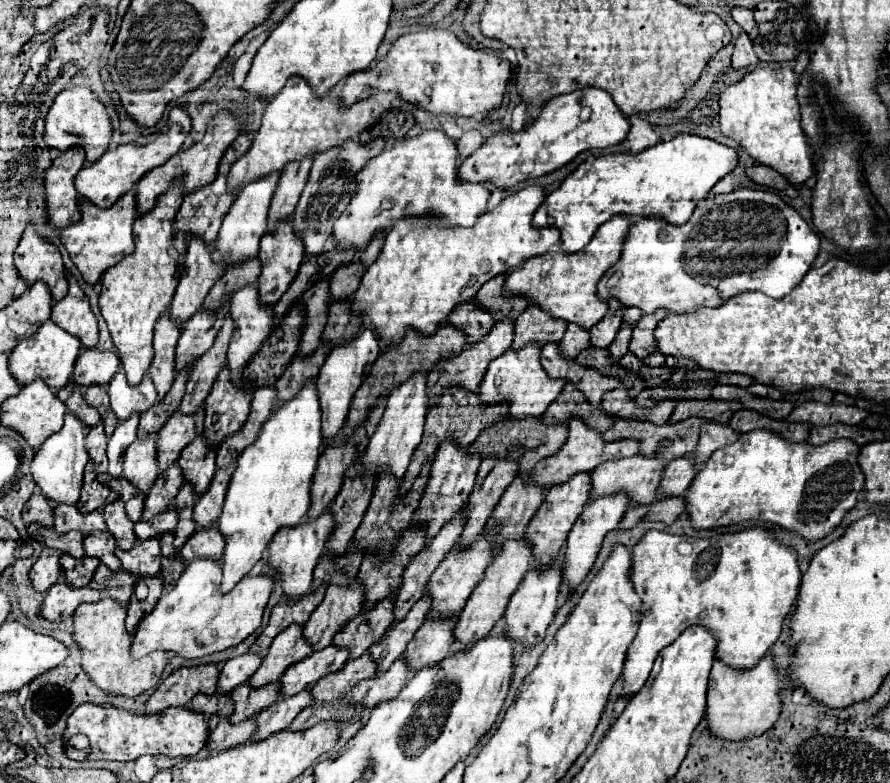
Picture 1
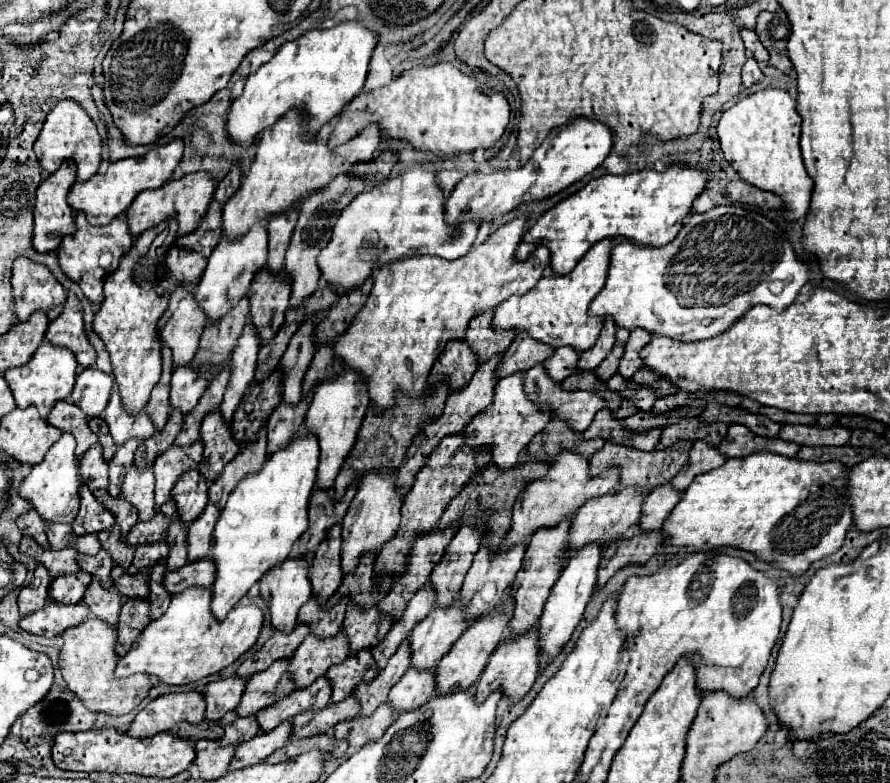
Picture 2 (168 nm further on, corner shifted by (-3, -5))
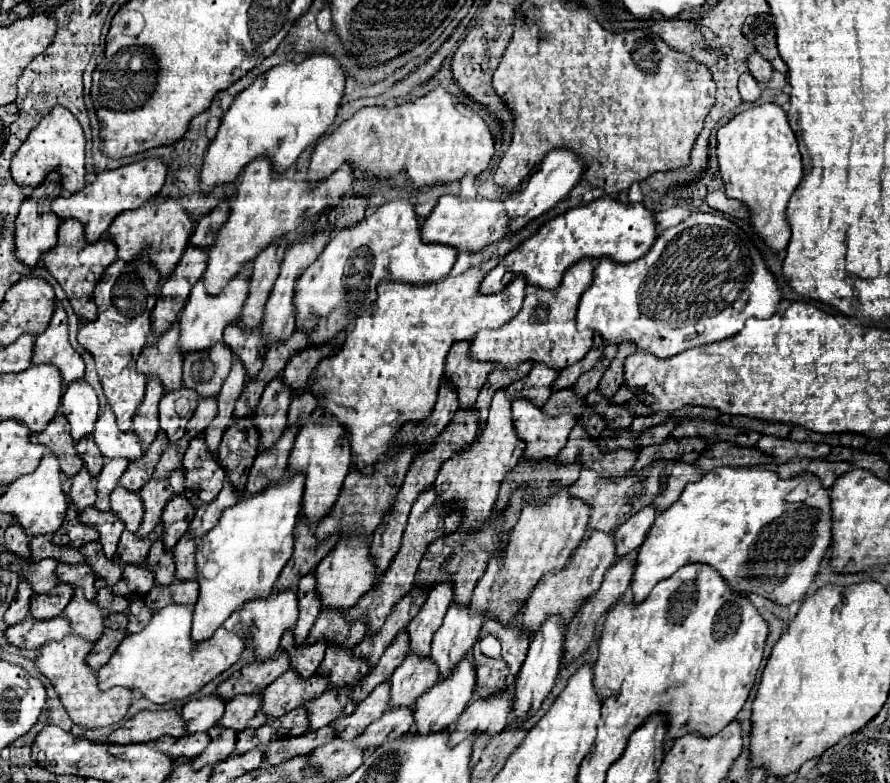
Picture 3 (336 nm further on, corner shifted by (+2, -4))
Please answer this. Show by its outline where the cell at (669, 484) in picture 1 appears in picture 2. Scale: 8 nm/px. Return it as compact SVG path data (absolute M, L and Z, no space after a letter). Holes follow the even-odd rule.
M661 485L653 493L649 493L641 507L639 529L661 529L667 515L679 503L681 493L677 493L671 485Z

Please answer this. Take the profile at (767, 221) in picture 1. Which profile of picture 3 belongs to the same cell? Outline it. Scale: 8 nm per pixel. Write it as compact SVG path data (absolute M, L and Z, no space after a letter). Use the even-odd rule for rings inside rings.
M692 212L688 220L664 230L646 256L628 264L614 262L606 256L600 258L594 270L594 282L580 298L576 324L580 330L590 328L600 332L606 344L632 340L640 350L668 358L688 348L734 336L750 316L770 318L776 314L780 300L778 282L748 234L718 212Z

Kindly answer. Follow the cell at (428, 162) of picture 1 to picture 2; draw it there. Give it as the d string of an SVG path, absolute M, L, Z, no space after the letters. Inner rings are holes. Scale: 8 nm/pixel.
M415 165L393 181L383 181L369 191L357 195L355 201L341 213L333 229L329 245L319 253L321 277L333 287L343 289L337 293L349 293L373 275L373 269L381 269L389 261L413 255L435 255L447 261L459 259L469 253L479 225L469 221L457 229L443 221L443 191L435 183L433 165Z

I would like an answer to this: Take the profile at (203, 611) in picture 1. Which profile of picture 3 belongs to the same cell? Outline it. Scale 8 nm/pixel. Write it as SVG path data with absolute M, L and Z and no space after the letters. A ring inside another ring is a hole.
M168 604L152 616L144 630L128 634L112 654L110 662L100 668L100 688L138 688L150 702L166 704L170 700L182 700L198 692L204 684L228 670L240 658L246 646L244 636L240 636L240 632L228 632L224 626L220 626L212 638L194 642L190 636L192 612L194 610L186 604Z

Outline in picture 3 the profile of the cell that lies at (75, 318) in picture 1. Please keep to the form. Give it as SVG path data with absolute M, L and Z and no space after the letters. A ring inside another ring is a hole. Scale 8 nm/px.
M62 304L56 306L56 312L46 332L36 336L32 362L34 364L50 362L58 366L62 372L62 380L66 384L76 382L84 376L84 360L68 342L68 316Z

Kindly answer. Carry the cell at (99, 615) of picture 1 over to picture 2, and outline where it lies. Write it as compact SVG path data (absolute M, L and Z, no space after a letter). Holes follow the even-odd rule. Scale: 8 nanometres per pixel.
M87 619L83 625L67 629L63 633L63 645L59 649L59 669L63 673L69 691L73 691L93 713L125 715L133 711L137 705L141 705L151 689L151 677L145 675L133 675L127 679L115 677L113 671L119 661L119 657L115 655L115 643L117 631L109 629L109 625L97 619Z

